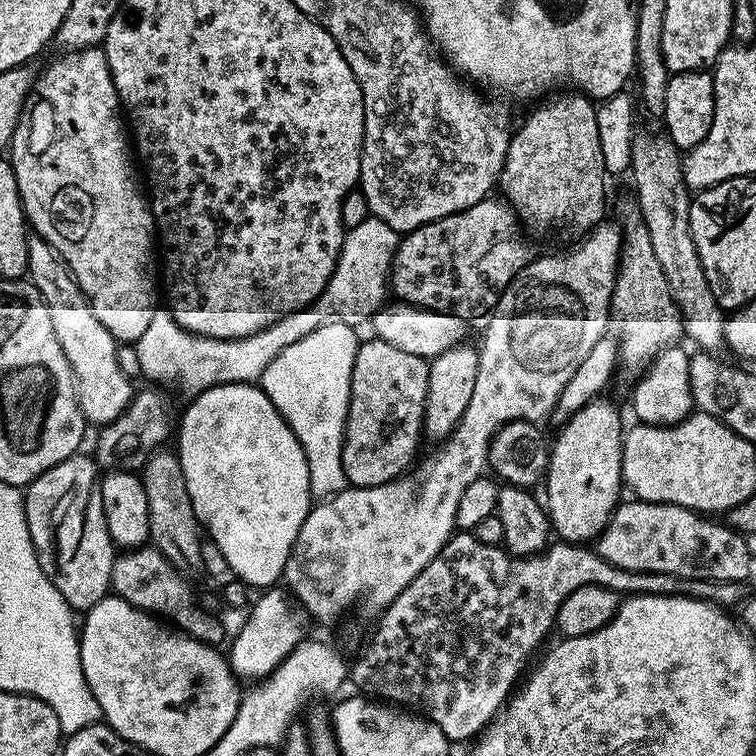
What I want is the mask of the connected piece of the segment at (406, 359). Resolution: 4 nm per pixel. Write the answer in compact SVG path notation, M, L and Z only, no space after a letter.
M368 338L361 343L350 378L350 402L342 446L342 470L351 487L389 484L413 467L412 459L424 436L428 366L425 357L406 354L406 350L398 350L398 346L390 346L390 342Z

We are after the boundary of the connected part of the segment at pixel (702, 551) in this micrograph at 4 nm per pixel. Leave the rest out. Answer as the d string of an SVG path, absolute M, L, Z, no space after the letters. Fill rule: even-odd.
M635 498L621 503L613 512L610 522L598 537L598 551L606 562L635 572L674 574L682 580L717 580L744 582L752 572L752 552L743 535L727 523L715 524L715 519L699 512L691 512L677 504L648 504Z

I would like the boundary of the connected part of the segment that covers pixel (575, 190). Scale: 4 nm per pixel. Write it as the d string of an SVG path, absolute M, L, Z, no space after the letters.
M564 91L568 92L540 102L545 104L537 103L524 125L511 133L498 192L529 229L564 227L587 234L605 219L606 173L598 138L597 105L579 91Z

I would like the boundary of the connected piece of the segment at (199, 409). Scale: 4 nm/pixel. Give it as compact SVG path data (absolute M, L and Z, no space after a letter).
M223 384L222 386L214 386L210 390L203 392L202 395L195 397L189 404L192 405L185 410L184 417L181 420L179 417L178 420L178 430L180 426L178 455L182 466L182 474L186 478L186 490L190 490L190 502L194 506L194 514L198 518L201 529L206 533L207 539L212 540L214 546L218 546L218 550L222 550L226 562L230 562L230 570L233 577L245 585L267 590L283 577L286 558L290 558L290 550L298 538L298 530L302 530L302 522L306 522L308 512L314 506L306 454L302 450L294 430L290 430L290 426L282 418L282 414L278 414L274 402L270 402L270 398L265 394L263 388L256 384Z

